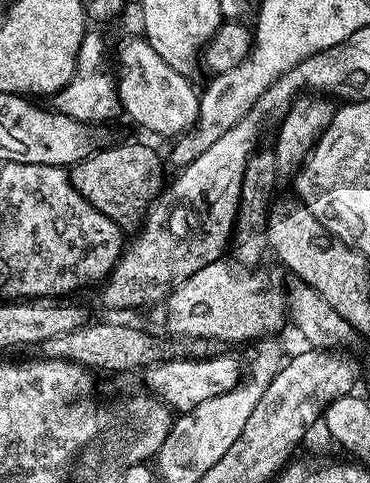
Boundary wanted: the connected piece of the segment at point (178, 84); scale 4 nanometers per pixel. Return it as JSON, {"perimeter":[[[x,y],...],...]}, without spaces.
{"perimeter":[[[136,34],[121,41],[115,52],[115,60],[120,64],[117,89],[126,118],[128,116],[133,123],[159,136],[170,138],[178,137],[188,128],[195,127],[195,119],[199,116],[200,93],[197,88],[195,92],[184,73],[173,70],[173,66],[169,66],[165,58],[153,50],[153,46],[149,46],[147,39]]]}

